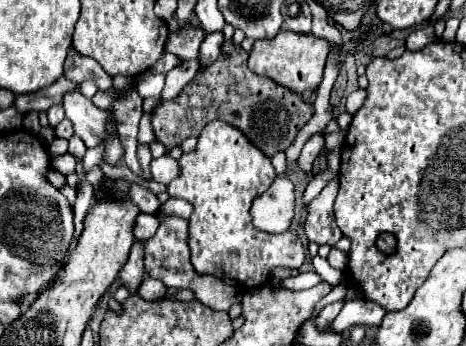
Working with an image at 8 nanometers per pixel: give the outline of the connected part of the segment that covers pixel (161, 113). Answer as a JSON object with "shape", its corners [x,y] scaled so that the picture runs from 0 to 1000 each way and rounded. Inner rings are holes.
{"shape":[[[483,121],[474,162],[453,191],[431,197],[423,220],[376,283],[345,289],[333,306],[333,318],[324,324],[333,399],[354,416],[358,434],[367,434],[406,393],[423,399],[444,353],[474,341],[530,387],[530,399],[547,410],[547,422],[556,422],[573,451],[586,451],[594,434],[620,428],[637,382],[672,335],[672,301],[655,295],[644,272],[599,249],[582,225],[543,214],[530,191],[530,168],[534,156],[517,133]]]}

